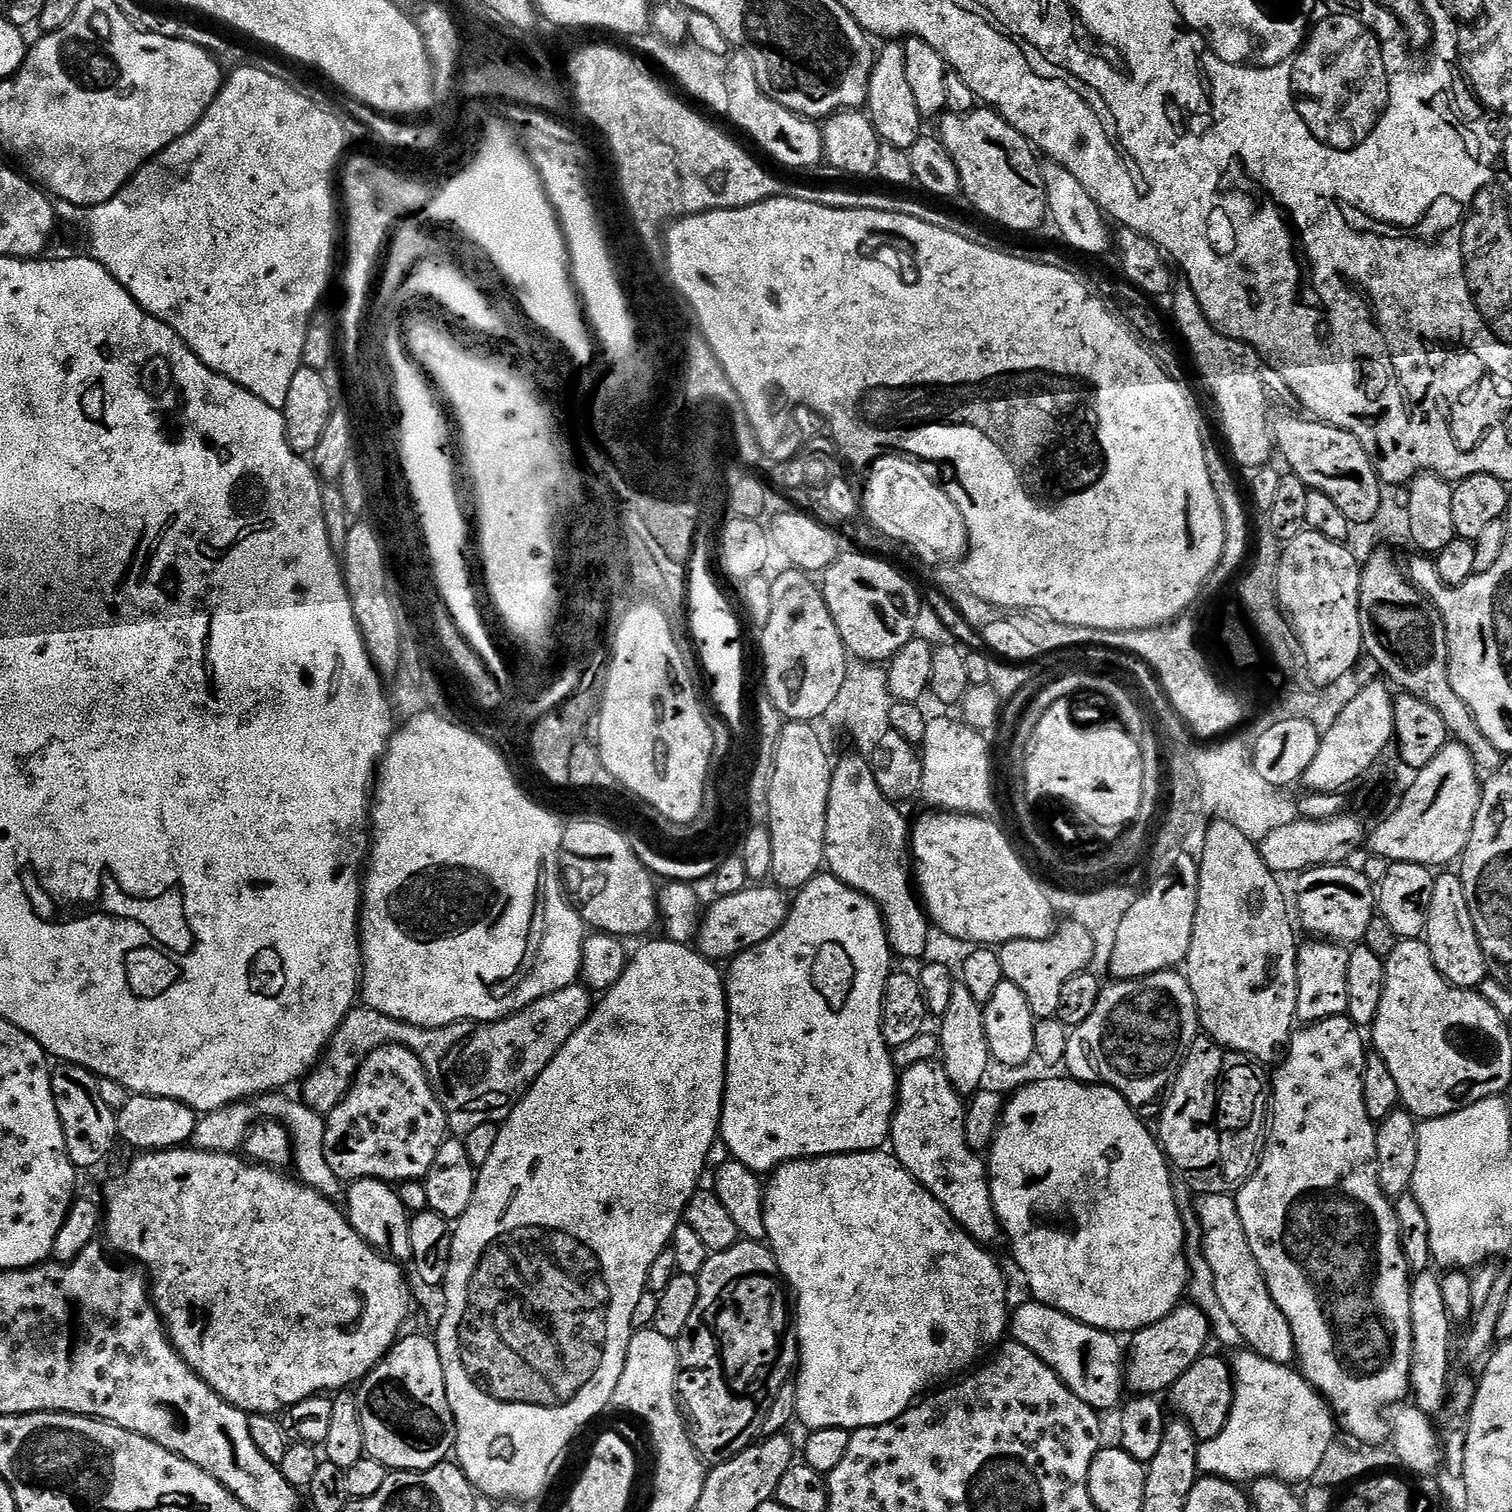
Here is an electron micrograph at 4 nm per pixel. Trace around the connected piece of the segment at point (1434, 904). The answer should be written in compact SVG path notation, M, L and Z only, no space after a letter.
M1444 870L1434 879L1434 890L1430 894L1428 925L1424 936L1434 958L1434 966L1455 988L1479 989L1484 980L1489 979L1488 960L1474 930L1474 918L1470 918L1470 902L1466 902L1466 890L1455 871Z

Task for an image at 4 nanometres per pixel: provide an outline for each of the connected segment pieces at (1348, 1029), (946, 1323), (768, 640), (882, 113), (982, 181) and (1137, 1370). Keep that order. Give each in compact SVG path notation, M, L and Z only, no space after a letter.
M1347 1015L1335 1016L1334 1018L1326 1018L1325 1020L1317 1020L1315 1022L1305 1023L1303 1026L1297 1027L1292 1033L1292 1039L1288 1041L1288 1051L1284 1054L1284 1059L1280 1061L1275 1069L1276 1077L1270 1080L1270 1123L1266 1128L1266 1139L1262 1144L1262 1155L1259 1157L1258 1163L1255 1165L1254 1171L1249 1175L1248 1179L1240 1185L1235 1193L1234 1199L1238 1206L1238 1218L1242 1218L1242 1230L1246 1230L1246 1238L1250 1242L1250 1250L1254 1250L1254 1258L1258 1262L1261 1274L1264 1275L1266 1286L1272 1295L1274 1302L1278 1306L1278 1310L1282 1310L1282 1314L1289 1320L1290 1328L1293 1331L1294 1346L1296 1347L1295 1363L1298 1365L1298 1371L1301 1376L1307 1378L1312 1383L1313 1388L1320 1393L1321 1397L1326 1401L1329 1408L1332 1409L1332 1415L1335 1423L1338 1425L1341 1433L1345 1432L1345 1437L1351 1438L1358 1444L1374 1444L1383 1445L1389 1439L1390 1428L1380 1415L1387 1413L1393 1406L1398 1405L1409 1395L1409 1372L1411 1370L1411 1354L1412 1354L1412 1324L1411 1324L1411 1308L1410 1308L1410 1269L1408 1260L1404 1256L1402 1250L1402 1242L1400 1241L1400 1223L1396 1217L1396 1210L1393 1201L1385 1196L1382 1186L1378 1186L1378 1166L1376 1159L1378 1158L1378 1150L1376 1149L1376 1130L1377 1125L1370 1118L1370 1114L1366 1114L1366 1102L1362 1102L1362 1074L1364 1073L1364 1061L1366 1059L1366 1051L1364 1052L1364 1044L1366 1048L1366 1040L1362 1037L1361 1029L1357 1028Z
M891 1151L839 1152L836 1156L810 1156L807 1160L787 1160L767 1177L766 1187L763 1189L763 1214L767 1247L772 1249L772 1255L776 1257L776 1264L780 1267L780 1275L784 1277L794 1297L794 1340L795 1343L796 1340L800 1343L798 1371L794 1376L797 1388L796 1416L799 1423L809 1430L855 1430L882 1426L912 1407L917 1397L929 1391L927 1388L931 1384L936 1384L963 1368L971 1369L971 1364L987 1348L995 1349L1009 1331L1008 1292L1004 1289L1004 1276L1000 1273L999 1262L988 1253L991 1251L985 1245L979 1244L961 1224L956 1223L956 1219L896 1161Z
M787 570L773 579L770 620L759 633L767 699L785 721L816 722L829 709L846 679L850 653L834 626L823 591L811 575Z
M898 42L885 44L888 45L881 52L879 49L873 61L866 110L883 143L909 151L922 135L924 120L907 81L903 45Z
M976 106L973 112L968 112L965 116L950 112L939 117L938 139L944 144L954 166L957 167L962 196L965 196L986 219L1009 228L1012 231L1009 233L1024 234L1020 232L1034 231L1048 216L1046 186L1040 173L1041 161L1036 160L1037 149L1032 147L1031 142L1017 128L1010 126L1010 122L1003 120L999 112L987 106Z
M1184 1302L1158 1322L1141 1328L1131 1340L1132 1349L1126 1352L1124 1383L1129 1393L1151 1396L1160 1394L1163 1388L1171 1389L1194 1366L1196 1359L1205 1355L1208 1340L1210 1344L1210 1325L1200 1308Z

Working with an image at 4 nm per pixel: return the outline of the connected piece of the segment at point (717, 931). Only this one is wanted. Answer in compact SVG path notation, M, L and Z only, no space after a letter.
M749 886L738 894L721 896L713 901L703 913L694 941L698 951L713 962L731 961L733 956L766 942L766 938L770 938L782 922L786 922L790 907L784 889L775 886Z

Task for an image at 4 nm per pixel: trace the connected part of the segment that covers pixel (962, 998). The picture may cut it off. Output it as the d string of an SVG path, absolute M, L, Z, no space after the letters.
M957 982L954 986L954 994L950 997L950 1007L946 1014L939 1017L940 1041L939 1059L942 1061L946 1074L959 1092L961 1097L968 1098L981 1091L984 1075L988 1072L990 1057L988 1055L988 1043L986 1042L986 1026L984 1025L984 1009L981 1004L974 1002L970 990Z

